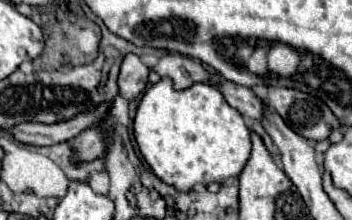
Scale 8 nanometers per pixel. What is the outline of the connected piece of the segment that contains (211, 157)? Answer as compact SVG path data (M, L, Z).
M162 78L158 84L150 86L144 92L134 116L134 138L154 176L168 186L174 186L178 192L190 192L196 184L208 186L210 182L236 178L250 156L250 130L242 114L228 106L224 96L214 86L202 82L180 92L172 88L170 78Z

